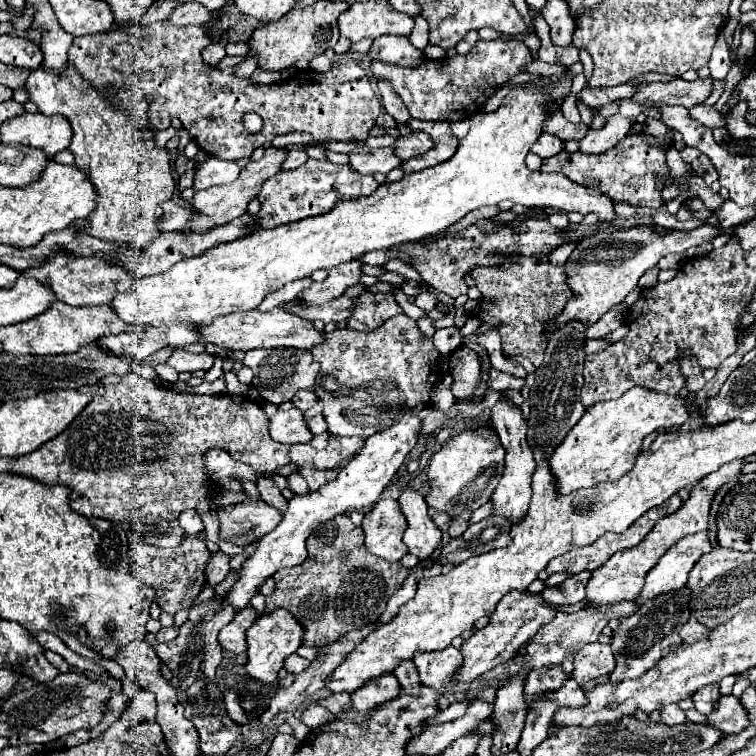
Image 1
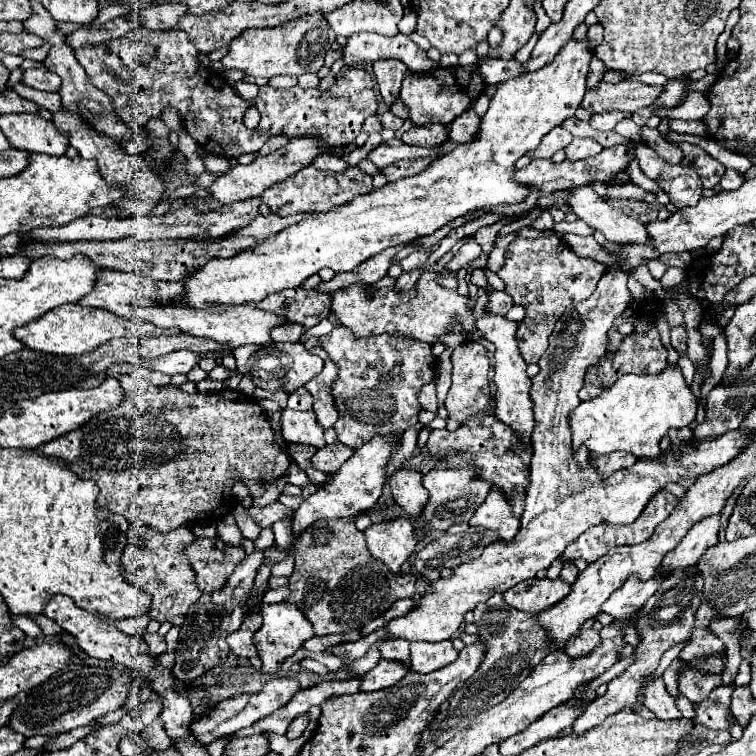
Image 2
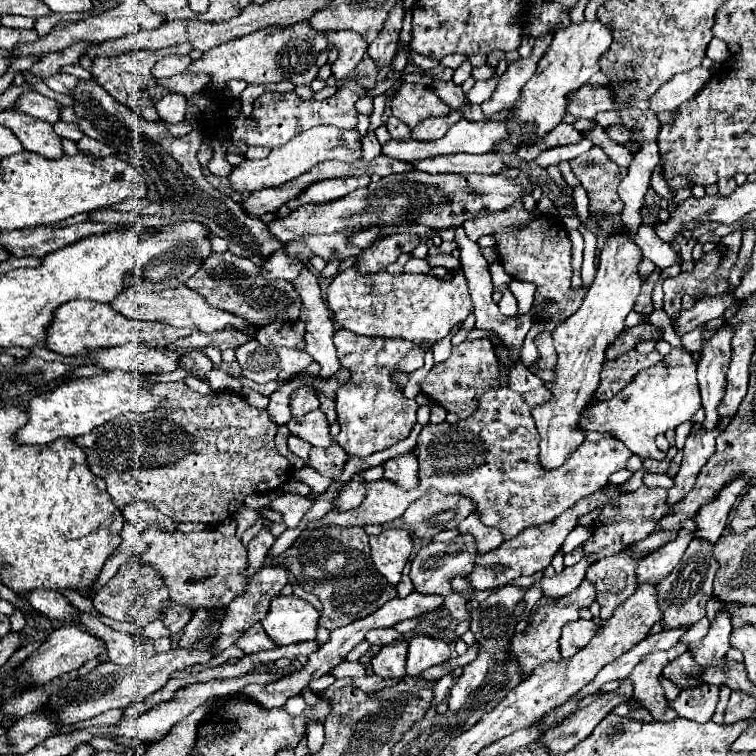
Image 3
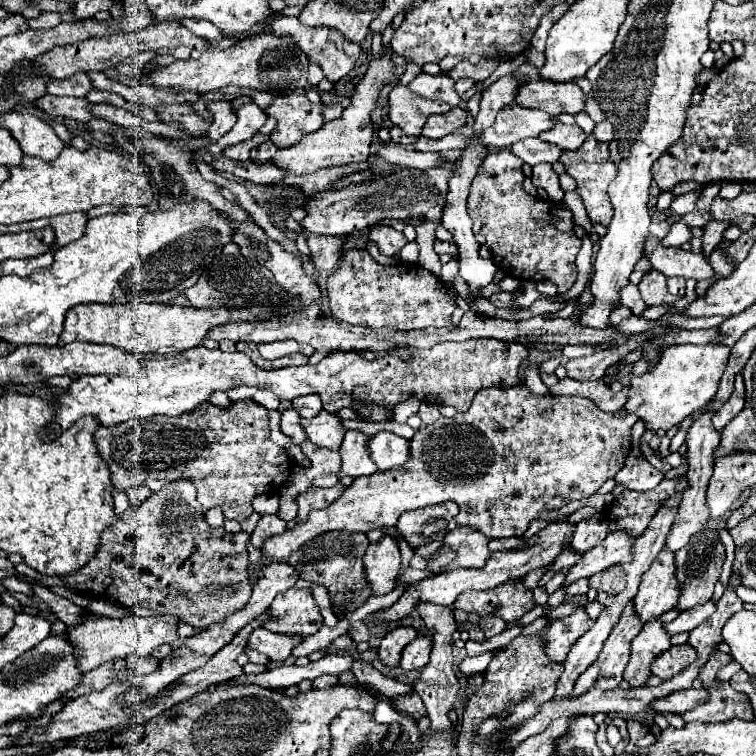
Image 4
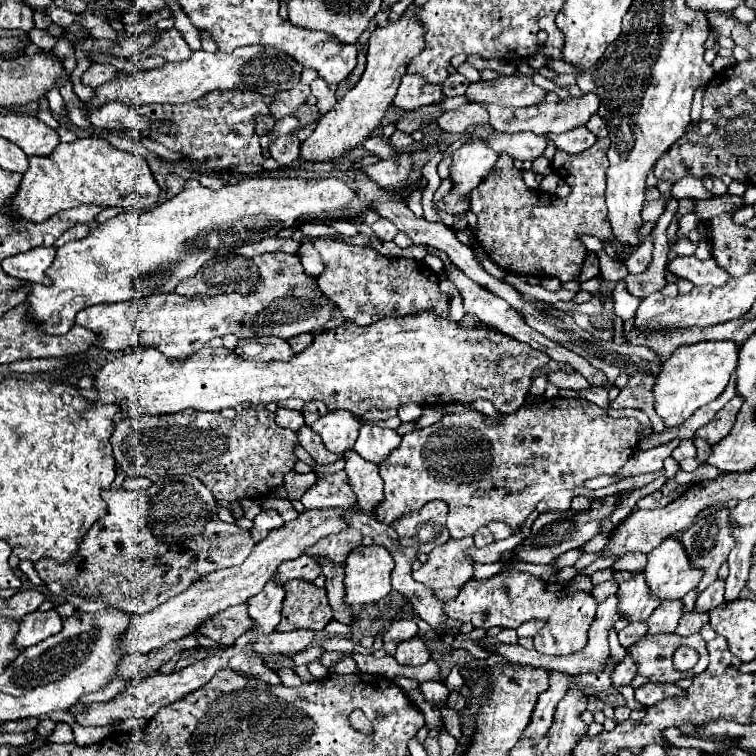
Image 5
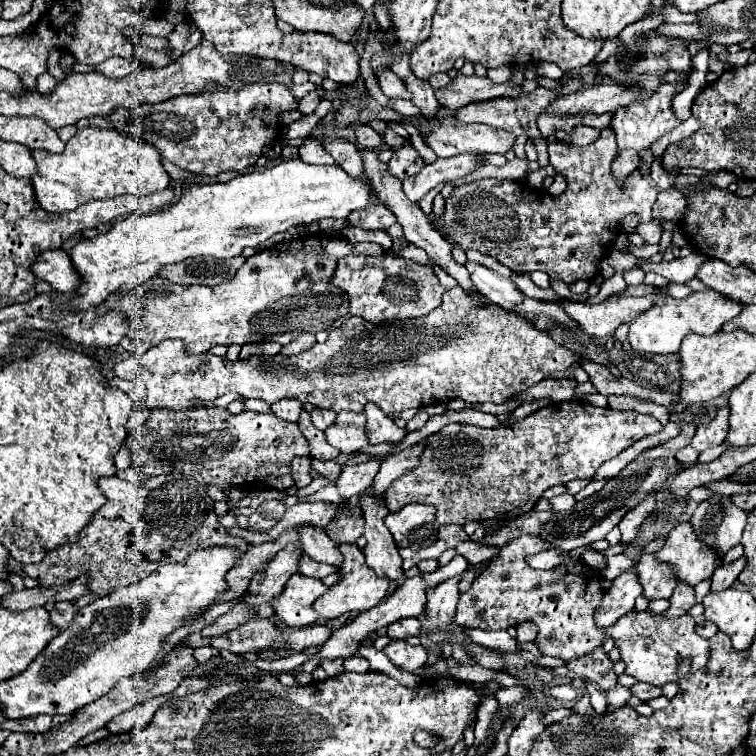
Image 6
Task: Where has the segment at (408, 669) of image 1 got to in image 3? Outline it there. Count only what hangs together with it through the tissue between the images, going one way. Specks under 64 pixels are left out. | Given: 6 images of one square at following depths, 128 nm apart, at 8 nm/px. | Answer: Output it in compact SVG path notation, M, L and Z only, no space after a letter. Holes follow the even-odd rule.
M388 628L388 630L372 630L372 632L368 632L366 640L368 640L370 644L382 648L382 646L386 646L386 644L392 644L392 640L394 640L394 642L406 640L406 636L402 636L402 634L396 632L394 628Z

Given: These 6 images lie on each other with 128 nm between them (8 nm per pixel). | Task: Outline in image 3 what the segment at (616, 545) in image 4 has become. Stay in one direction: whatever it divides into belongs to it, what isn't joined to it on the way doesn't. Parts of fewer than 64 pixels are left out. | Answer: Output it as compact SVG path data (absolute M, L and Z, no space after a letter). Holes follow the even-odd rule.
M582 558L574 566L564 568L560 574L554 574L552 578L542 578L534 584L538 584L542 588L542 596L560 598L560 596L566 596L580 586L580 580L584 580L588 566L590 566L590 560Z

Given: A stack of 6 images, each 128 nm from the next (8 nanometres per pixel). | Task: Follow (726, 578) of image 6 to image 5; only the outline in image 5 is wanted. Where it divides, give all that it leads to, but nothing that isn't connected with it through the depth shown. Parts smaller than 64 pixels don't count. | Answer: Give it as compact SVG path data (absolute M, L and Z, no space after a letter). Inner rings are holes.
M716 580L714 584L710 584L696 600L694 612L710 612L714 608L718 608L724 602L724 582Z

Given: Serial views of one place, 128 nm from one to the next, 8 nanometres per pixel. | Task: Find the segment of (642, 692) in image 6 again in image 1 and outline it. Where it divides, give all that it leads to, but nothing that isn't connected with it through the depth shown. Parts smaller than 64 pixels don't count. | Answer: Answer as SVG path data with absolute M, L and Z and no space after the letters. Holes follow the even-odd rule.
M722 696L718 710L712 712L712 716L708 716L708 720L714 728L718 728L724 734L736 734L750 726L748 712L740 704L740 700L734 696Z

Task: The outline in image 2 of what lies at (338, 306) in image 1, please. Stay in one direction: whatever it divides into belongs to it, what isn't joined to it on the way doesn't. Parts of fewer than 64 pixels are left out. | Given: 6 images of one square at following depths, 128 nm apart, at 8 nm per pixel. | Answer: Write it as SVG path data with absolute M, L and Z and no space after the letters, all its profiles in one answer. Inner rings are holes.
M292 288L292 290L278 292L278 294L268 294L260 304L256 304L256 308L280 312L288 320L304 324L306 328L312 328L320 320L330 316L332 312L330 302L332 302L332 296L328 294Z

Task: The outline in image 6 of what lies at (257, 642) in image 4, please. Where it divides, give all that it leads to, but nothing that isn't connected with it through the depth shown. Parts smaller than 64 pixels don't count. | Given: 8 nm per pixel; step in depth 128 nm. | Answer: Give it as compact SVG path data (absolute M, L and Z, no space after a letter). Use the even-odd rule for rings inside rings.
M314 624L314 626L308 626L308 628L298 628L298 630L290 632L284 646L294 650L294 652L302 652L310 646L322 646L330 638L330 632L332 632L330 628L320 626L320 624Z

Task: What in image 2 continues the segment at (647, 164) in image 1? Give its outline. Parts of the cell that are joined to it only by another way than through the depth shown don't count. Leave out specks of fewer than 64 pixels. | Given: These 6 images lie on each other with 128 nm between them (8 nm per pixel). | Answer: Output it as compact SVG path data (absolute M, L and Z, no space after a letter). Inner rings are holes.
M616 144L610 148L604 148L604 152L592 156L592 158L584 158L584 160L564 160L560 164L554 164L552 160L532 160L526 168L516 172L516 180L524 180L524 184L528 184L532 188L532 196L528 196L528 200L524 200L524 204L504 204L504 208L492 208L492 214L506 214L506 216L516 216L522 212L530 212L534 208L534 202L542 196L542 194L550 194L556 190L564 190L564 188L572 188L572 186L584 186L590 182L602 182L602 184L614 184L614 180L618 178L620 172L626 172L628 164L634 160L634 148L628 144Z

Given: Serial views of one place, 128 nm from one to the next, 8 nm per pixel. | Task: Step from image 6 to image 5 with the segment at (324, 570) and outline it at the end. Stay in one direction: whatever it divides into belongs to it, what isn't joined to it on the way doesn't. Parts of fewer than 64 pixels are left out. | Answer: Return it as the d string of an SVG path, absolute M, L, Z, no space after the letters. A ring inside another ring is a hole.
M300 556L296 560L280 564L272 580L276 580L276 584L286 584L288 580L312 582L316 576L320 576L320 572L322 572L320 564L316 564L314 560L308 560L308 556Z

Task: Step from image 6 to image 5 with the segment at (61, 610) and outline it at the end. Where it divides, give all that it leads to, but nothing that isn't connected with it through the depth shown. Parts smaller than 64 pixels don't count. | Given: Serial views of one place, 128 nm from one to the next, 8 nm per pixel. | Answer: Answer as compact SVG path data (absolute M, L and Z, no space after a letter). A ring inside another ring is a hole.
M52 608L48 612L42 612L42 610L36 610L36 612L30 612L26 614L22 620L20 620L20 630L14 638L14 646L18 650L26 650L28 646L34 646L42 640L46 640L48 636L60 632L62 628L62 618L58 616L58 612Z

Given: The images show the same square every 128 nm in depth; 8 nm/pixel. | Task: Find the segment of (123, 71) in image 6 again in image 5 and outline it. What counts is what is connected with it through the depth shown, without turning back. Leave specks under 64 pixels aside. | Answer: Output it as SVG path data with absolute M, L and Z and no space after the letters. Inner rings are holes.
M94 62L94 64L90 64L90 68L82 74L82 84L92 86L92 88L98 88L98 86L106 84L108 80L112 80L116 72L118 72L118 70L116 70L112 64L98 64L98 62Z

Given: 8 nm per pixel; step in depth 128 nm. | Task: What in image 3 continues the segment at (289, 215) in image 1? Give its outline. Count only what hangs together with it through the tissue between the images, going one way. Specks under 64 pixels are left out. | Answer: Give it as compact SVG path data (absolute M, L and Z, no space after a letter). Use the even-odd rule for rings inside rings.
M352 176L348 178L330 178L310 184L306 190L302 190L294 200L288 200L286 206L290 210L296 210L304 204L326 204L341 198L358 188L364 188L370 184L370 176Z

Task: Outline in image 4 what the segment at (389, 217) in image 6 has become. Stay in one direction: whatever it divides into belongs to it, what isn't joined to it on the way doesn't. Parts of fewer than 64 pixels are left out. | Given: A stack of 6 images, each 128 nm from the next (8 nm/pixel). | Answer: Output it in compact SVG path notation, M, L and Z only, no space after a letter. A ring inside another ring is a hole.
M378 226L378 228L372 228L370 230L370 240L374 240L380 248L380 254L384 256L394 256L402 250L402 246L408 242L406 236L390 226Z

